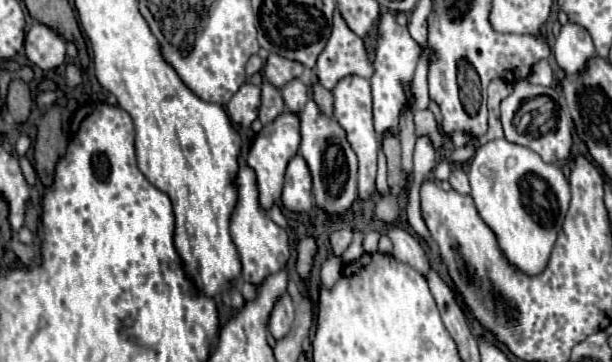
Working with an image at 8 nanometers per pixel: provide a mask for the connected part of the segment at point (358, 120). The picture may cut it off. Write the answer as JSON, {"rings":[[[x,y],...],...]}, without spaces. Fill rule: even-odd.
{"rings":[[[347,75],[335,85],[333,97],[335,97],[335,119],[347,131],[347,139],[349,139],[349,143],[351,143],[351,147],[357,153],[357,159],[359,159],[359,197],[369,199],[371,193],[375,191],[377,151],[379,151],[377,135],[375,135],[375,129],[373,129],[369,81],[359,77],[359,75]]]}

